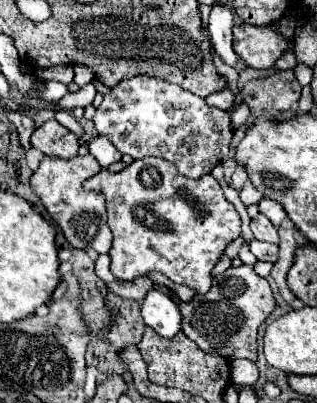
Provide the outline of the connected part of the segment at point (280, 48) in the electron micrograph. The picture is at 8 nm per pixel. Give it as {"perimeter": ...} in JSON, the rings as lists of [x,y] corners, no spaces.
{"perimeter":[[[234,26],[234,50],[250,68],[272,68],[274,62],[290,48],[292,40],[286,40],[272,26]]]}

